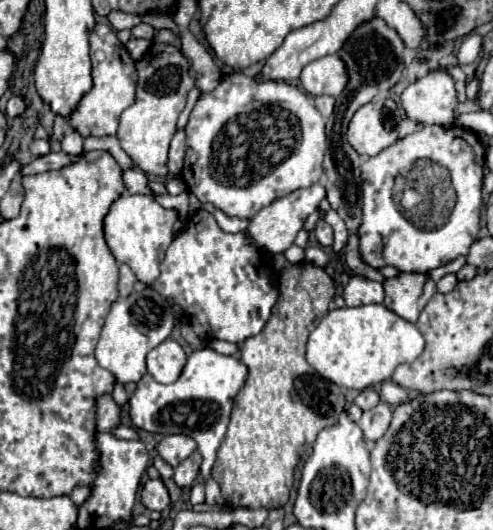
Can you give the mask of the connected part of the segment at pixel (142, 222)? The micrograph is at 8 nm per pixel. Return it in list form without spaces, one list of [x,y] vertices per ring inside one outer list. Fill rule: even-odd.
[[[122,194],[118,196],[108,214],[104,216],[104,238],[118,264],[128,264],[136,278],[144,284],[152,284],[160,274],[160,262],[164,250],[174,238],[174,222],[178,220],[176,210],[162,208],[152,194]]]

